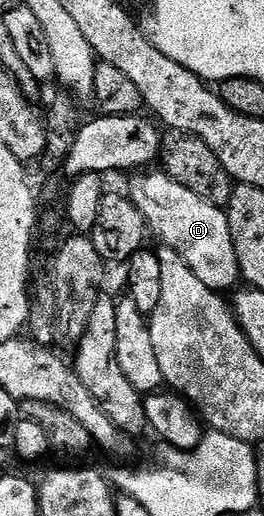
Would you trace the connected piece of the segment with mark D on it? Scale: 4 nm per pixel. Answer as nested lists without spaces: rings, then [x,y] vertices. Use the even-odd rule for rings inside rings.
[[[147,176],[139,180],[129,191],[130,199],[135,201],[147,221],[147,227],[164,240],[166,247],[187,263],[205,286],[216,290],[234,289],[240,283],[239,263],[235,253],[235,243],[231,237],[231,227],[226,211],[218,204],[202,200],[193,190],[181,186],[173,177]]]

